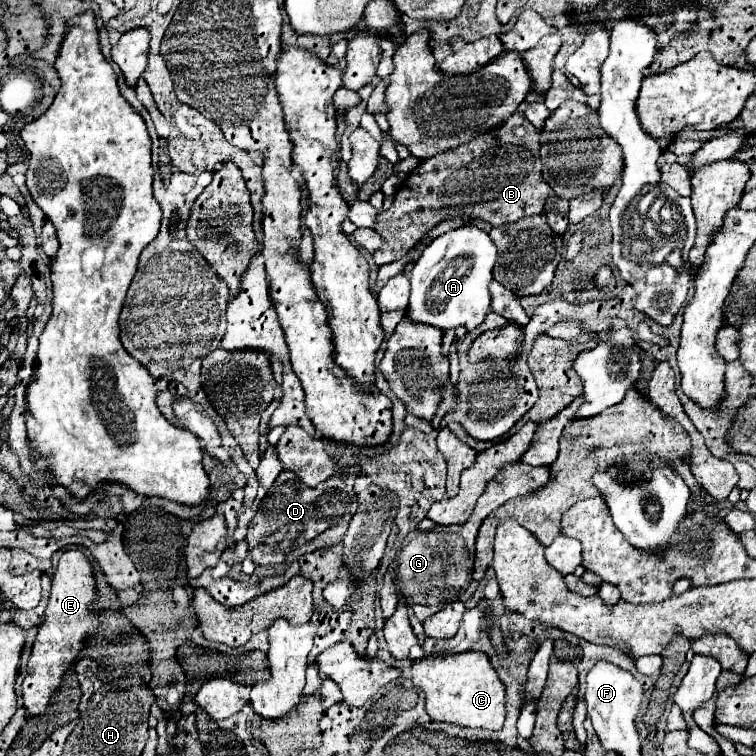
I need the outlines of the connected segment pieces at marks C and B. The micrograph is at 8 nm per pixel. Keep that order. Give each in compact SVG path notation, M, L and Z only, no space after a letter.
M482 651L428 655L412 661L412 683L426 695L426 711L434 721L468 729L500 731L506 717L506 685Z
M514 113L496 131L478 135L456 151L422 161L396 191L392 207L376 215L374 231L384 239L384 245L372 253L374 263L382 267L404 257L432 227L446 219L474 217L496 227L542 213L544 199L548 199L552 189L542 179L538 153L540 129L524 115Z

